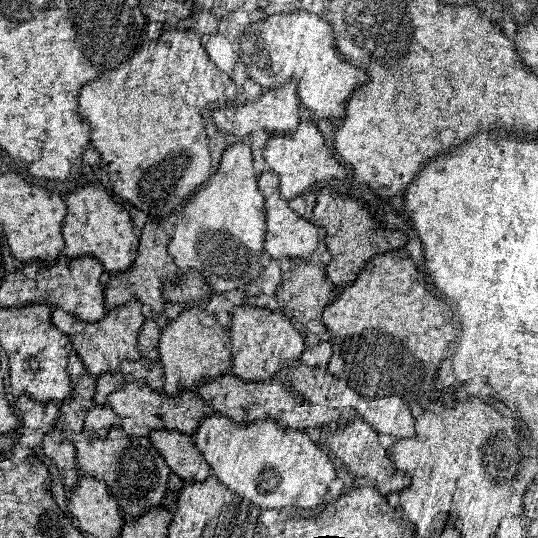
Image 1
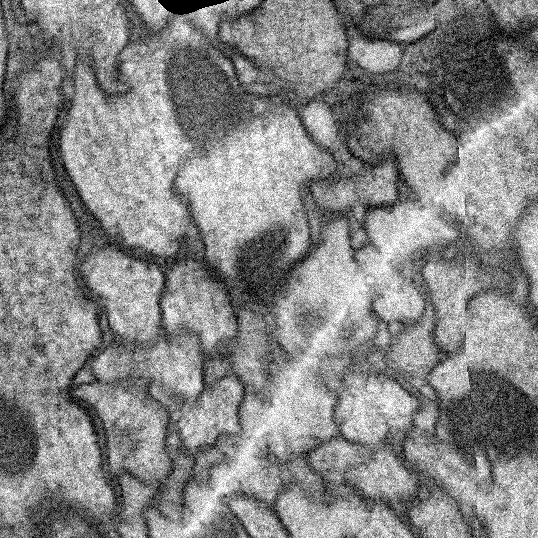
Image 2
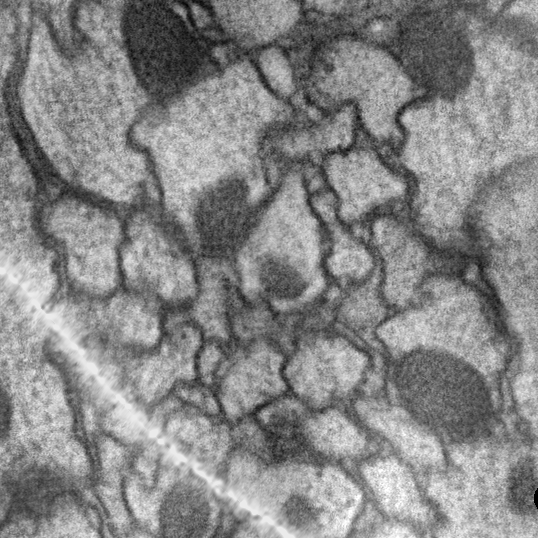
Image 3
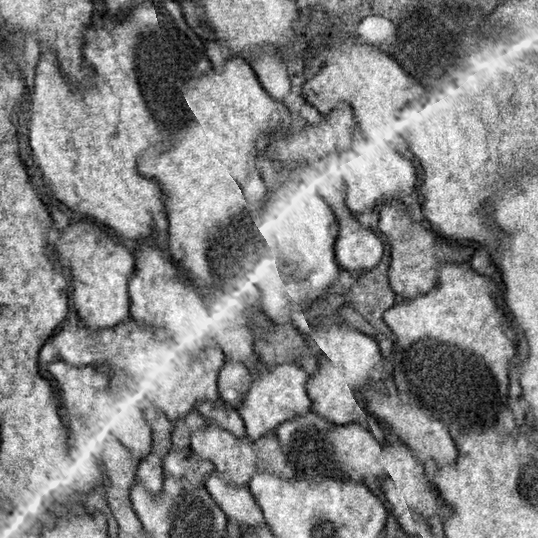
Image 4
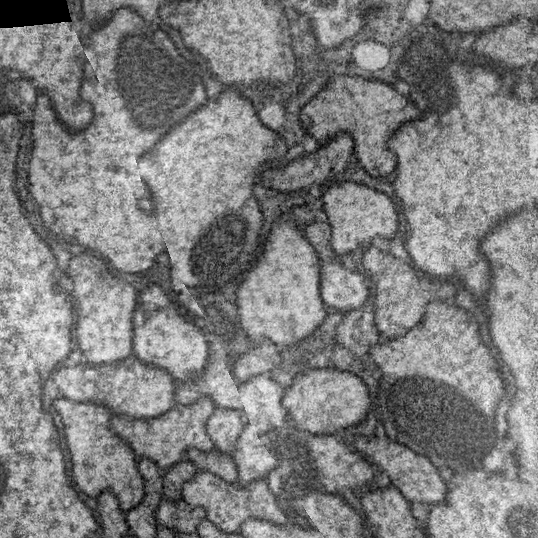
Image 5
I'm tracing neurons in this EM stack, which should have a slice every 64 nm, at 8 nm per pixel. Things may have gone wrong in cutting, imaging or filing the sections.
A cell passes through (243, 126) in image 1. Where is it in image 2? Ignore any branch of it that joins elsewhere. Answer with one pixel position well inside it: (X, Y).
(375, 186)

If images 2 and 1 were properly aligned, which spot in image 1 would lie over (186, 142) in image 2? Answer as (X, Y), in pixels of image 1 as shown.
(88, 71)

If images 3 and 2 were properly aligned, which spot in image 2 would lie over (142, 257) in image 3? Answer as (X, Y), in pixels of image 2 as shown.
(184, 311)

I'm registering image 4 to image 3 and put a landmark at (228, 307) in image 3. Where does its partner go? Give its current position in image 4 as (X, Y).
(248, 320)

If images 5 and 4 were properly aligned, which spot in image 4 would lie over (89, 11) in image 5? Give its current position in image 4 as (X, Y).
(111, 10)

